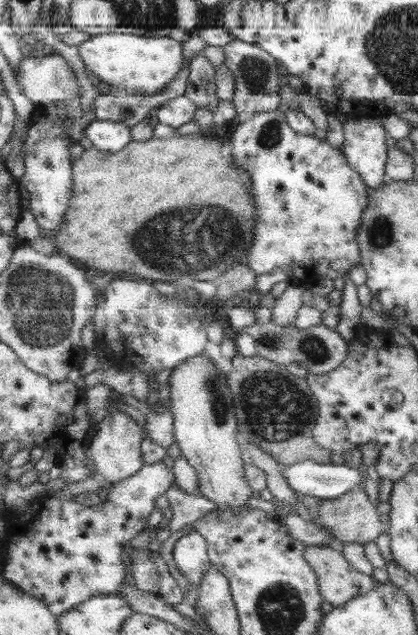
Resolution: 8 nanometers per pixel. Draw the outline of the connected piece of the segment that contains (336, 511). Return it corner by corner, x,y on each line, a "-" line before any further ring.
364,488
351,489
336,499
323,500
316,510
317,521
325,525
340,544
376,541
384,529
381,513
370,503

